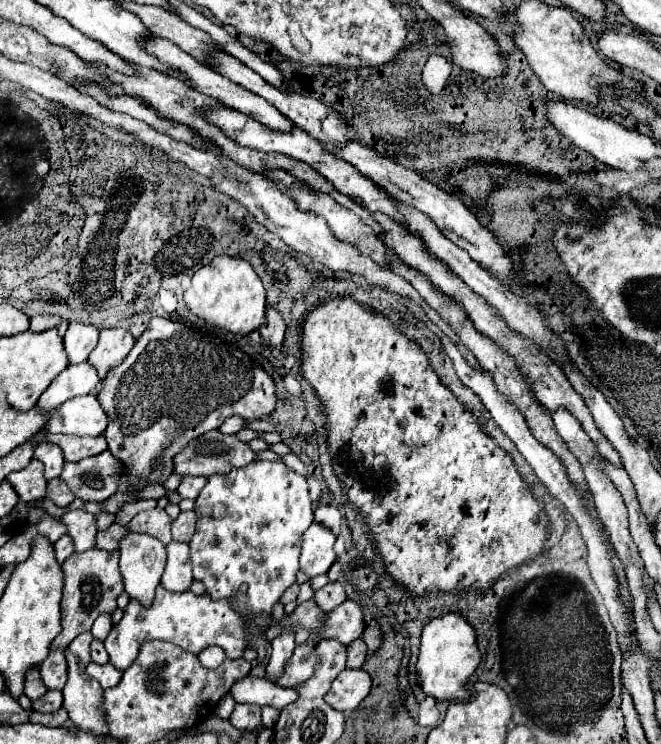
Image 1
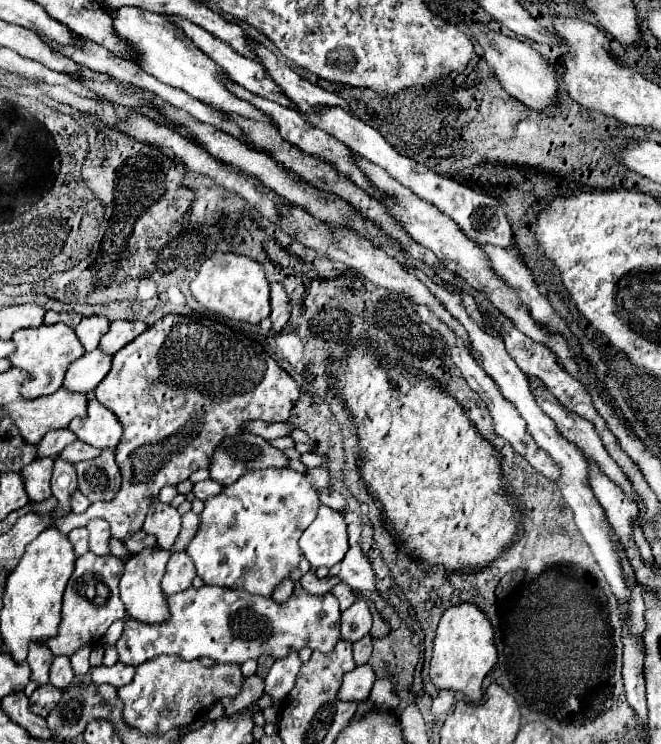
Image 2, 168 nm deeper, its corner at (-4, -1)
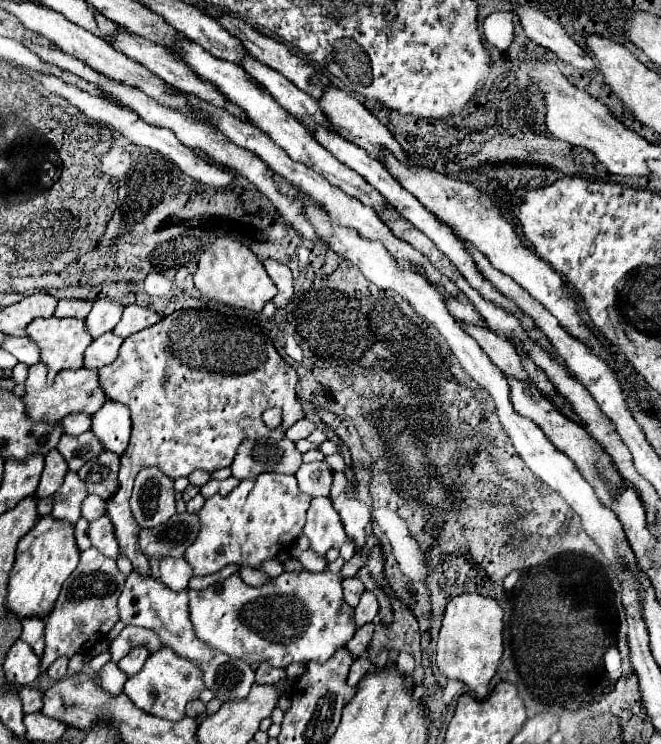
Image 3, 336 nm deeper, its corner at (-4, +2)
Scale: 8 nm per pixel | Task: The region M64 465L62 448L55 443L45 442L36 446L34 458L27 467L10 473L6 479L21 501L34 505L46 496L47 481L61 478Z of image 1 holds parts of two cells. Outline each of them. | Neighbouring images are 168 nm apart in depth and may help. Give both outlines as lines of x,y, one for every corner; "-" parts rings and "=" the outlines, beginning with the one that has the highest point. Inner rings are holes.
51,442
38,444
34,450
34,458
44,464
44,476
47,481
61,478
65,458
60,446
=
32,458
27,467
10,473
6,479
16,490
21,501
34,505
47,493
48,483
44,473
44,464

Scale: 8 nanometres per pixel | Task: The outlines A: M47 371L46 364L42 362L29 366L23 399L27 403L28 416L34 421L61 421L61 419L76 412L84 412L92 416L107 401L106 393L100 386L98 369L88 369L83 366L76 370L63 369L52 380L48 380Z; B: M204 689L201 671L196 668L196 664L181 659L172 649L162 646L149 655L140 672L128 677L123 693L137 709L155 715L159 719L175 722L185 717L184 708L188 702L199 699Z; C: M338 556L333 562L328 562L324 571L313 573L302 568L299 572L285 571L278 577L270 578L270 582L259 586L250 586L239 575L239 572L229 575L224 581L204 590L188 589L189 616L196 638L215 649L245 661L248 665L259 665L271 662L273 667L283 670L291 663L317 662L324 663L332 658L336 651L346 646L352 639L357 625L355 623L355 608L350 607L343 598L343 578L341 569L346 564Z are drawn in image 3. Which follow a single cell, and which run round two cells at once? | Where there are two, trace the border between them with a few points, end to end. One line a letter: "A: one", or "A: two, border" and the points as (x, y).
A: one
B: one
C: one

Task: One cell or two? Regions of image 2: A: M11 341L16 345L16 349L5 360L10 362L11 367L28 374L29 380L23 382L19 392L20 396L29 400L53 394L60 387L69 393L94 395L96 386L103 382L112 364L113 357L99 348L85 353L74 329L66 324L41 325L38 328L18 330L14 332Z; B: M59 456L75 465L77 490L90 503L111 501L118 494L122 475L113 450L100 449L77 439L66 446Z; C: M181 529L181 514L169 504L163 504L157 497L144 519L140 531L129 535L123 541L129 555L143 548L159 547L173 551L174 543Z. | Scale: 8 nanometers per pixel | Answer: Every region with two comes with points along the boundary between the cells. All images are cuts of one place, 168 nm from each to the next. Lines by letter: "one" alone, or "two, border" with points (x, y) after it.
A: two, border (85, 353), (80, 355), (65, 370), (62, 386)
B: two, border (103, 449), (97, 456), (83, 459), (75, 465)
C: two, border (141, 529), (155, 538), (157, 546)

